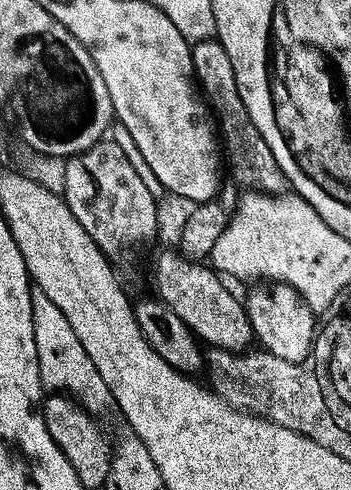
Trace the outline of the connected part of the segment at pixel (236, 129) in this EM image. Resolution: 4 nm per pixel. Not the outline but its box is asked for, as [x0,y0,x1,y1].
[191,40,288,194]

